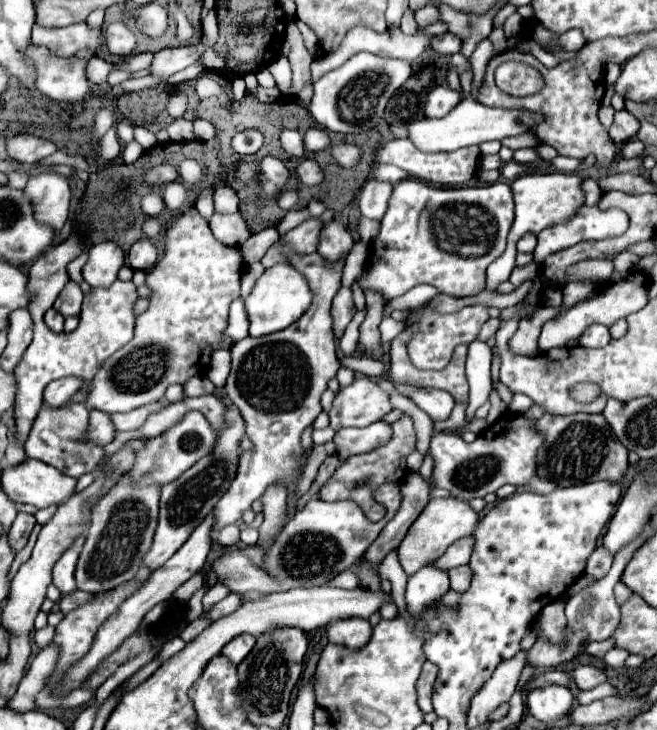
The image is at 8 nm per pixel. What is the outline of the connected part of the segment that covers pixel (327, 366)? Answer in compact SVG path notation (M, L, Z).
M316 252L306 256L294 254L290 262L294 262L298 270L306 270L306 280L314 292L314 300L302 318L294 322L294 326L262 338L246 336L232 348L232 370L224 388L234 406L238 406L246 424L246 434L254 448L240 454L236 478L214 508L214 534L218 534L222 526L238 522L242 514L250 510L250 504L262 498L272 484L290 488L298 480L304 466L302 432L322 412L320 396L340 370L330 306L340 288L344 262L330 264Z

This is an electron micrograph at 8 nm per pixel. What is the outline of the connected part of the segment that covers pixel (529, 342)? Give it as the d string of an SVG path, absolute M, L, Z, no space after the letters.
M540 306L530 318L522 318L516 334L510 338L508 346L512 354L518 356L538 356L538 336L542 330L542 324L554 316L558 316L562 307Z

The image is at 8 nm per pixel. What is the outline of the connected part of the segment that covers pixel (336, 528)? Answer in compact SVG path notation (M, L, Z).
M382 484L374 492L374 498L386 506L386 516L380 522L370 522L354 502L322 502L312 498L302 510L294 514L294 518L284 526L284 530L274 538L270 546L248 546L244 550L228 548L224 556L212 562L212 570L236 594L270 594L286 592L290 588L330 584L332 578L344 570L350 570L364 556L366 548L396 514L400 506L398 484Z

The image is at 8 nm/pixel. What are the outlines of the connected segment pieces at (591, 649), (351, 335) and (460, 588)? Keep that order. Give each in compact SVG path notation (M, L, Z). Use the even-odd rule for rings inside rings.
M608 638L608 640L604 640L604 642L590 642L590 644L586 644L584 652L602 658L602 656L604 656L608 650L612 650L612 648L614 648L614 640Z
M366 310L356 312L356 316L354 316L352 322L346 326L346 332L344 332L344 336L340 338L340 342L338 342L340 350L342 350L346 356L350 356L350 354L356 350L356 346L358 346L358 328L360 328L360 324L364 322L364 318L366 318Z
M458 566L454 570L450 570L450 586L456 592L466 592L470 588L470 566Z

